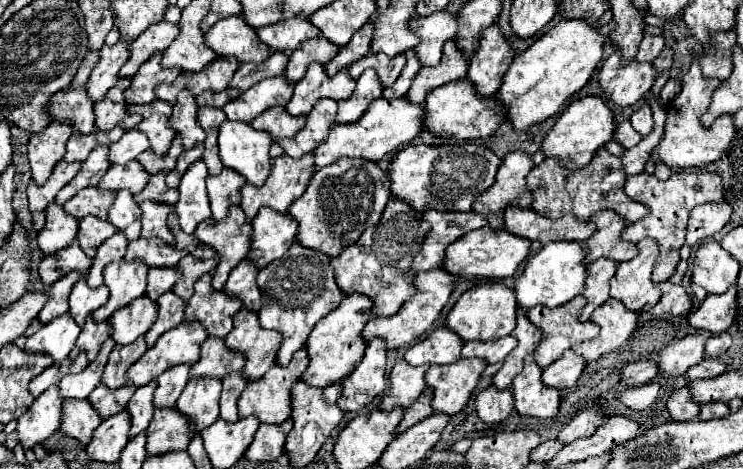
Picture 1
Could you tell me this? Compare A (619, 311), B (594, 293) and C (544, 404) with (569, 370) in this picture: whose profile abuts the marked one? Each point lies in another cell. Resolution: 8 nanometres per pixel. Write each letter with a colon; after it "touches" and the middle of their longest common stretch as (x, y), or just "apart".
A: touches (577, 354)
B: apart
C: touches (546, 384)

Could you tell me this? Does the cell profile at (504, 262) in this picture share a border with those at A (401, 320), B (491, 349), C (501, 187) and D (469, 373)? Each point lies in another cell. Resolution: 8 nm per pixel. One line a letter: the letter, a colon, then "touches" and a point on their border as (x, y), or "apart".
A: touches (450, 272)
B: apart
C: touches (495, 228)
D: apart

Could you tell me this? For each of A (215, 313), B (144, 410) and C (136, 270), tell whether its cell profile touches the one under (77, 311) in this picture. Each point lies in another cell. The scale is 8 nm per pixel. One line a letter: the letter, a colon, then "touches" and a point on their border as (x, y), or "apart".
A: apart
B: apart
C: touches (107, 298)

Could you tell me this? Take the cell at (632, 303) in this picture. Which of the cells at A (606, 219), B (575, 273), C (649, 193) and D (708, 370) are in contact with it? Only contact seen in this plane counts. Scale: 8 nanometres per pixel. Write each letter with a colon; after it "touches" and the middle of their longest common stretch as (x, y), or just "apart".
A: touches (631, 258)
B: apart
C: touches (657, 258)
D: apart

